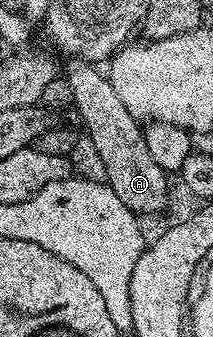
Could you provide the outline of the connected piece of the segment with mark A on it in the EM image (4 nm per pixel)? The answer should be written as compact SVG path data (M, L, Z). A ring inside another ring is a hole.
M75 60L70 63L71 67L65 71L65 77L67 79L67 83L69 84L69 88L73 92L73 100L75 101L75 105L73 107L74 113L79 113L79 118L83 121L82 129L85 131L87 129L87 134L91 137L91 146L95 149L95 154L97 157L103 161L103 170L107 175L105 175L105 181L107 185L113 188L113 192L117 196L117 200L121 200L121 204L125 204L125 208L129 208L133 211L136 216L144 216L143 214L159 214L163 209L167 206L167 178L169 178L168 171L162 170L161 167L157 164L157 160L153 160L153 155L149 153L149 144L145 144L145 136L143 135L144 127L140 125L140 123L135 121L134 116L129 112L129 108L125 108L125 104L121 104L121 96L117 96L117 92L113 92L113 84L111 83L110 77L106 73L103 74L98 65L84 62L82 60Z

